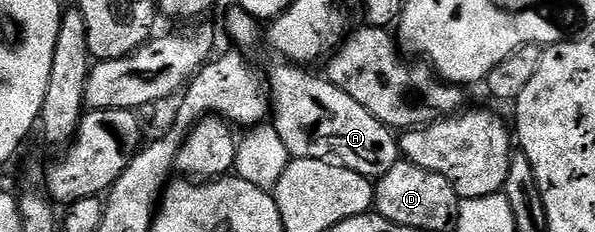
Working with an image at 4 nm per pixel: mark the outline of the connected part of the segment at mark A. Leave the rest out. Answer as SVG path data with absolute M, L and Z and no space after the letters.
M279 64L283 65L271 69L271 81L269 77L269 105L273 110L273 127L292 158L333 161L372 179L383 177L389 167L400 161L396 134L369 115L353 95L345 95L326 76L306 73L302 64Z

